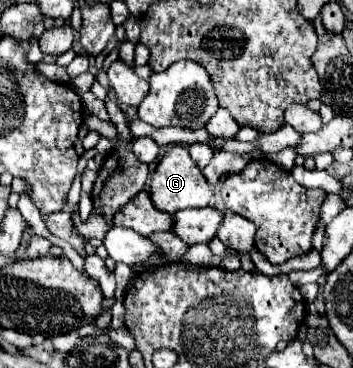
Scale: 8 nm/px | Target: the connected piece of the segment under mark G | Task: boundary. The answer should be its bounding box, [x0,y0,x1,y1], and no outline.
[150,146,212,212]

